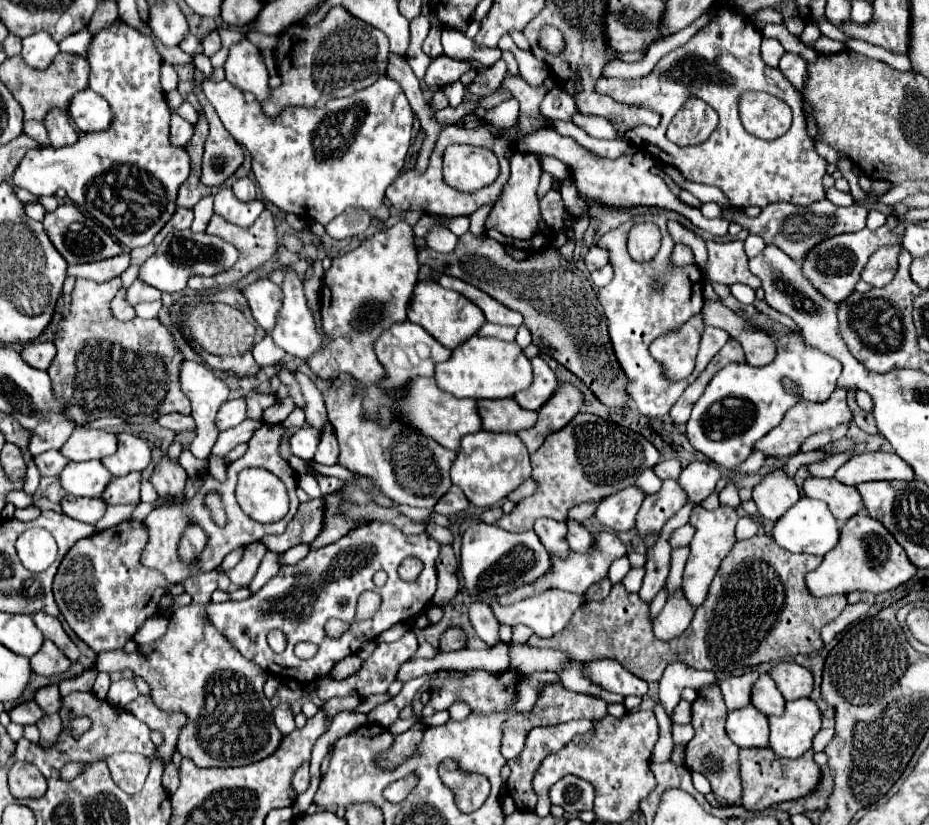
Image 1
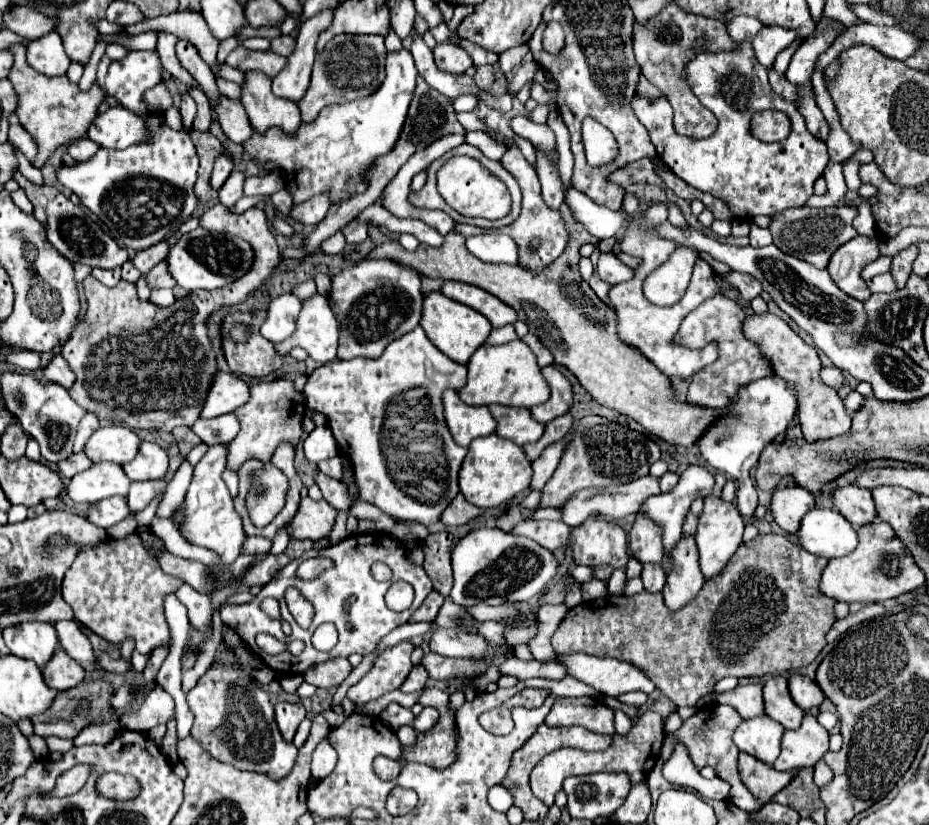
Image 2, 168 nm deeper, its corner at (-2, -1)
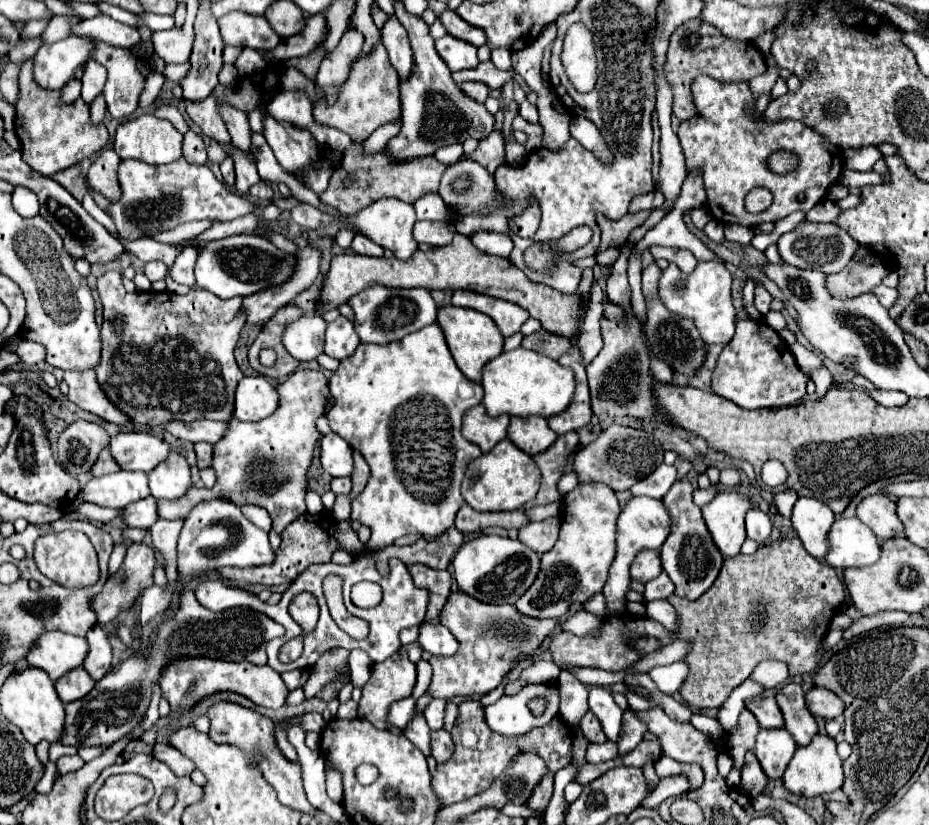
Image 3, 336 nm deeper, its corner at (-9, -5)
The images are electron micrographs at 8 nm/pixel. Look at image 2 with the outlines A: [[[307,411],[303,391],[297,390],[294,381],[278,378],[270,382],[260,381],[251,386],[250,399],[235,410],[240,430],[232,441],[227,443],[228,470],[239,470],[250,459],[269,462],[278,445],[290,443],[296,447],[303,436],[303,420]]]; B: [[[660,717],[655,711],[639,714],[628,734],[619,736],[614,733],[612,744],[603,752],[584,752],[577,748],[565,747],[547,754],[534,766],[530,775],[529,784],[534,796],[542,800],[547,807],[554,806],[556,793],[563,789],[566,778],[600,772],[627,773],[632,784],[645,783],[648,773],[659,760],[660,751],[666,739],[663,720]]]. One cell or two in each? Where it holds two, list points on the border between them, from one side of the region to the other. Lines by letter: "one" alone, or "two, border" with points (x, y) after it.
A: one
B: one

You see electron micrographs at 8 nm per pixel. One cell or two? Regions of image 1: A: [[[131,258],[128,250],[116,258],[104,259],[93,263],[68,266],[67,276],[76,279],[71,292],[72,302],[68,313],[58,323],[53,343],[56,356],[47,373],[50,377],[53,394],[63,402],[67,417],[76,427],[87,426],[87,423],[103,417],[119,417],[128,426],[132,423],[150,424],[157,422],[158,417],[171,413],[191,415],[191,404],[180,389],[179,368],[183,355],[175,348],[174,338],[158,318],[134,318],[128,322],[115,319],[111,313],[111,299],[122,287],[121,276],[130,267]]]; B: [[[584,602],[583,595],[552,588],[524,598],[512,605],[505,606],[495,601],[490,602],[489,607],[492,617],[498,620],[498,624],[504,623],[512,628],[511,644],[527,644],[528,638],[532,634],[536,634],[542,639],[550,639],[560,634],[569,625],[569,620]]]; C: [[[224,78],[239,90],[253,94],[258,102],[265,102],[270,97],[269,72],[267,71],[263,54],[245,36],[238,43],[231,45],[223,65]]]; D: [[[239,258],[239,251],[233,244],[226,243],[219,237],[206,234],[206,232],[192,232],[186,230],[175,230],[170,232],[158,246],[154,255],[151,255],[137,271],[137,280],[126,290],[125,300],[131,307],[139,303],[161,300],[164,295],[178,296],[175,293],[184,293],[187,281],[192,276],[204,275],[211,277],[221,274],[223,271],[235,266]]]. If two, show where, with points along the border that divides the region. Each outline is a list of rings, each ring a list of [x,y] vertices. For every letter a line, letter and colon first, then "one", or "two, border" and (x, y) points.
A: two, border (120, 277), (116, 276), (104, 282), (95, 282), (81, 277), (76, 280)
B: two, border (511, 627), (518, 623), (524, 624), (534, 633)
C: one
D: two, border (137, 280), (139, 279), (158, 288), (164, 294)

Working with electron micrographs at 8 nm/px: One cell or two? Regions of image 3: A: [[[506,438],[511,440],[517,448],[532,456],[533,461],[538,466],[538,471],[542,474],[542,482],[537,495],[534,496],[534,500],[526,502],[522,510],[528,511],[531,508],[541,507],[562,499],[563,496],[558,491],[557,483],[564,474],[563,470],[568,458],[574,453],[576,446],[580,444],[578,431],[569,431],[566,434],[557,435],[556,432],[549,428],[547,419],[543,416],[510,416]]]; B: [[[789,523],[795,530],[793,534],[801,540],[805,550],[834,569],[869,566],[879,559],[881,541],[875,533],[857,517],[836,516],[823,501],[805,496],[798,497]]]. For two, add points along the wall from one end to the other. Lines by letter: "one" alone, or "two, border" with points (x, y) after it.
A: two, border (558, 435), (547, 447), (532, 456)
B: two, border (837, 516), (825, 535), (827, 550), (823, 559)

